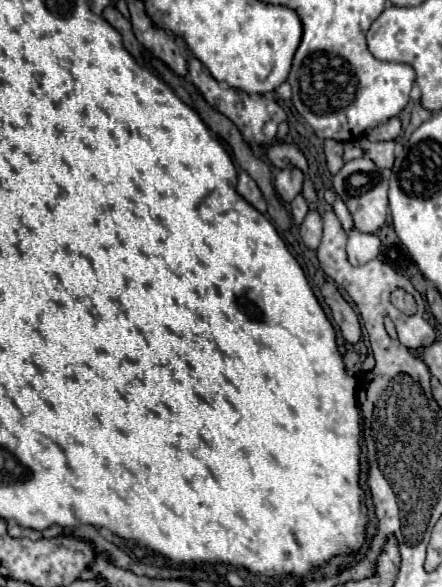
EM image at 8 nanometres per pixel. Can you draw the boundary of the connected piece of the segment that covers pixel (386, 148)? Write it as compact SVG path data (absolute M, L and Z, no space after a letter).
M362 138L360 146L378 168L392 168L392 164L394 164L394 142L370 142L370 140Z

